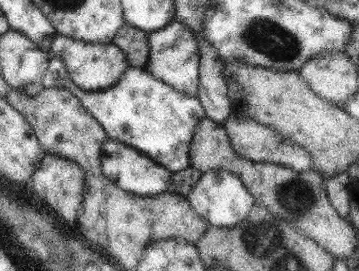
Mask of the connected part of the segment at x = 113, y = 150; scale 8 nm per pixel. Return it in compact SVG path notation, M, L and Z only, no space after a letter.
M111 139L104 141L102 145L101 169L108 180L111 180L122 190L136 194L138 197L156 196L160 193L178 193L186 197L199 183L202 175L190 166L183 171L169 171L167 168L160 166L157 161L150 160L150 158L144 156L135 148Z

